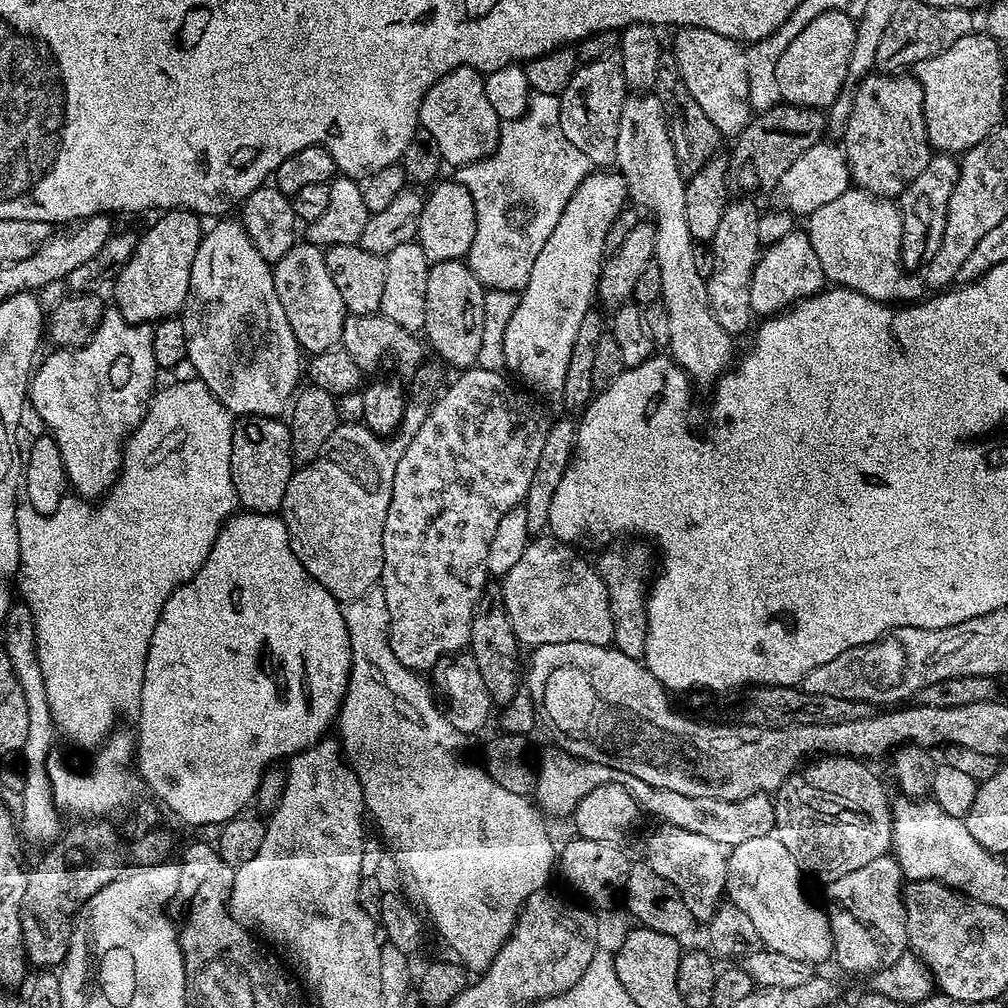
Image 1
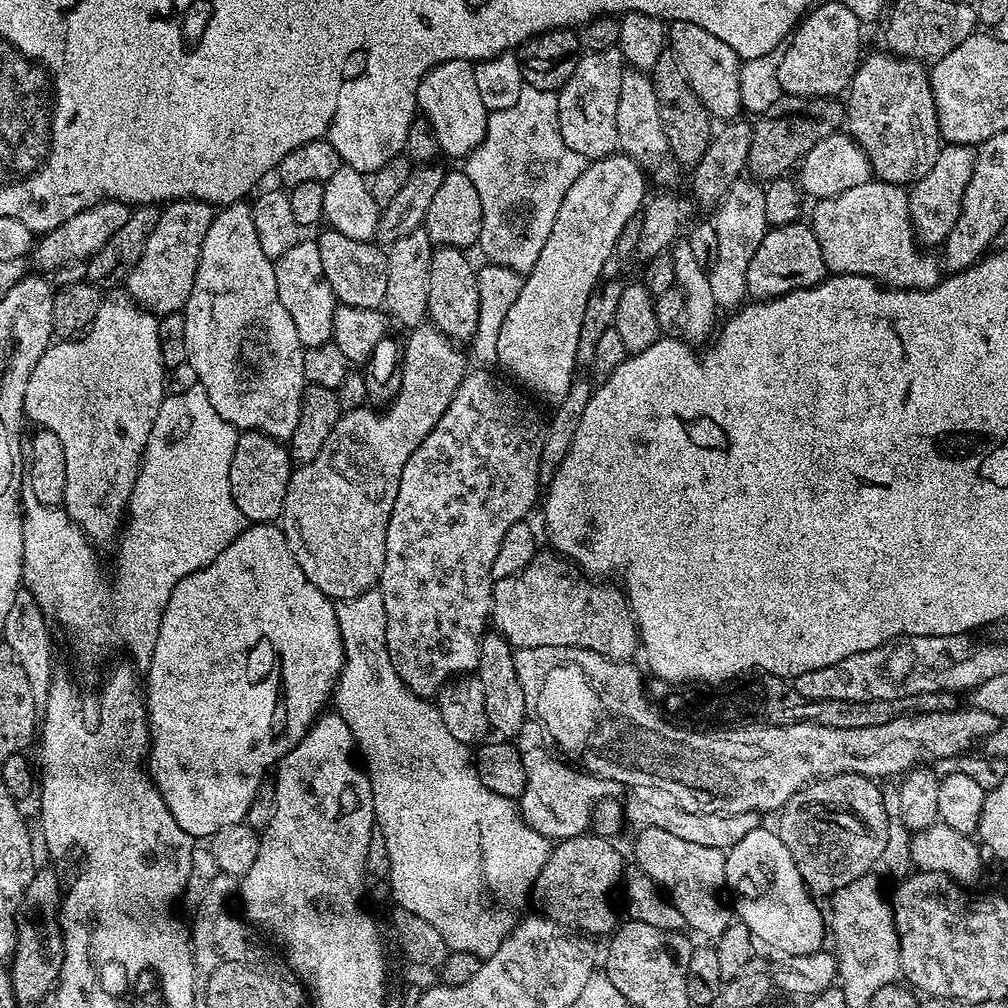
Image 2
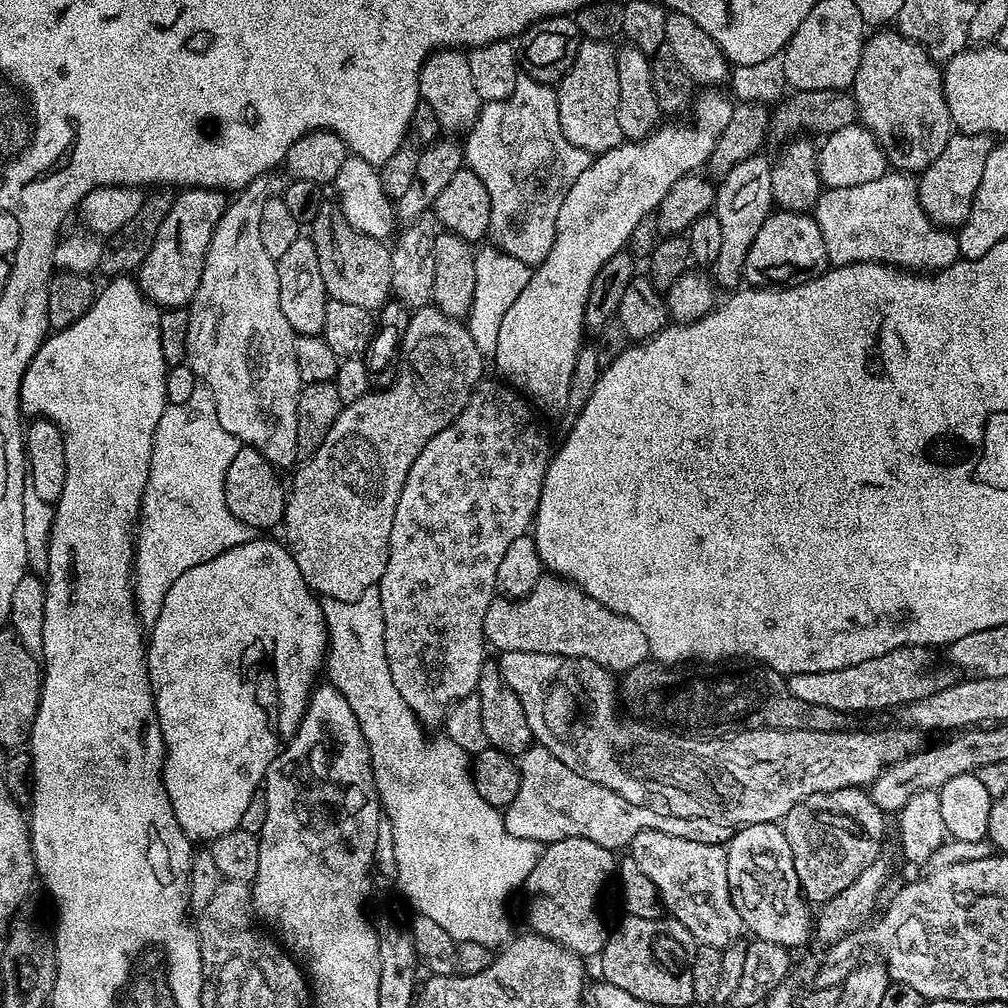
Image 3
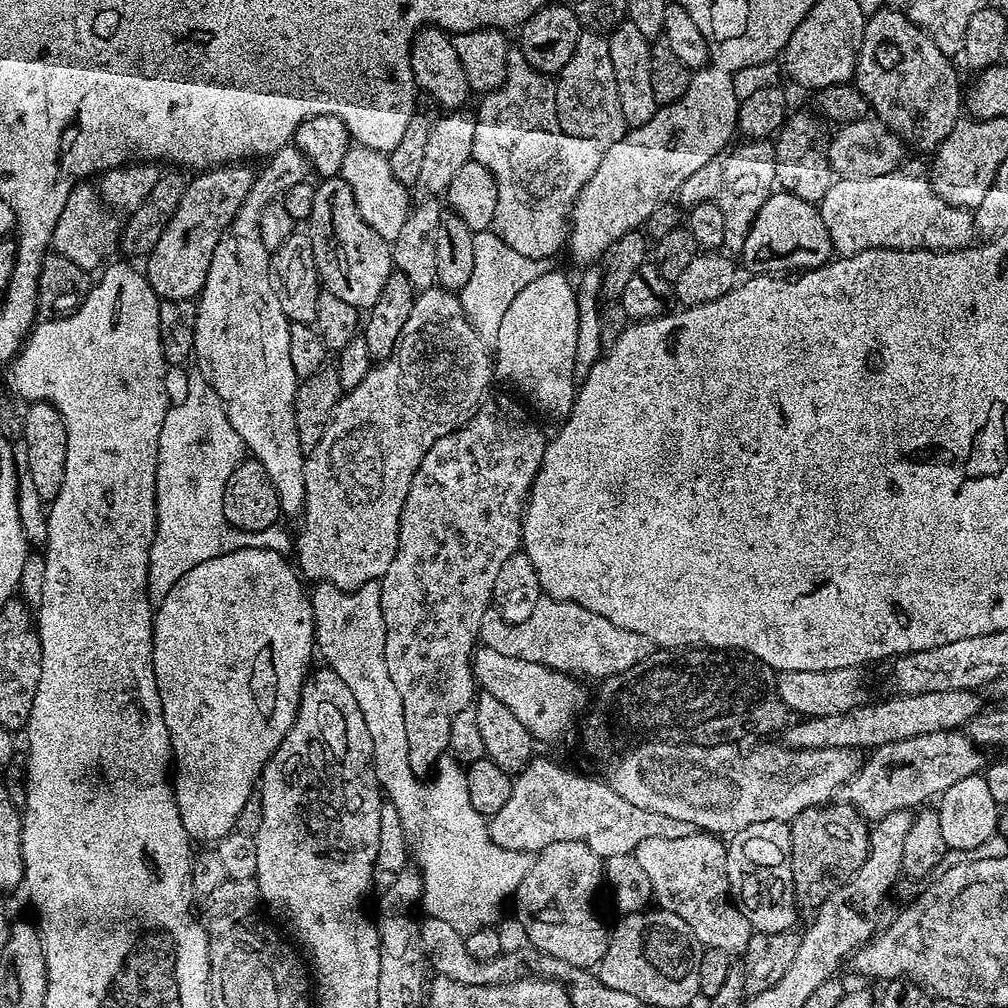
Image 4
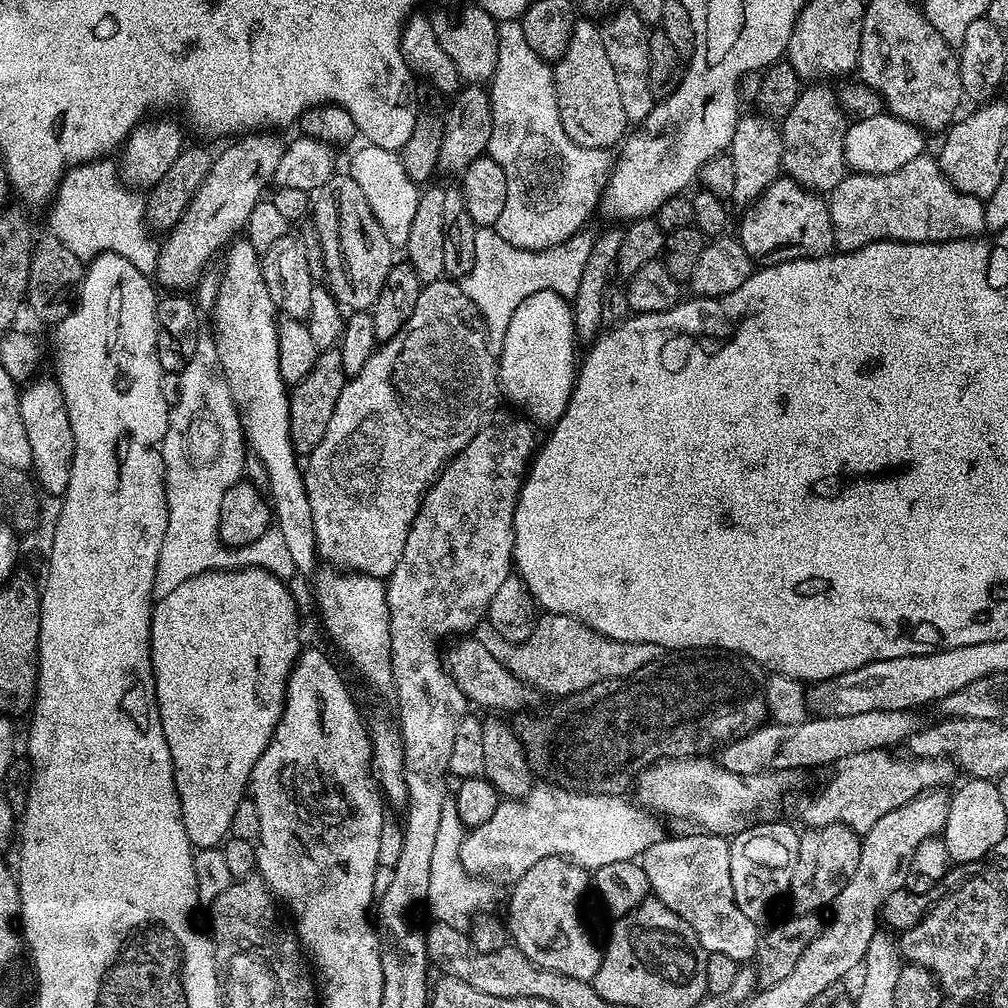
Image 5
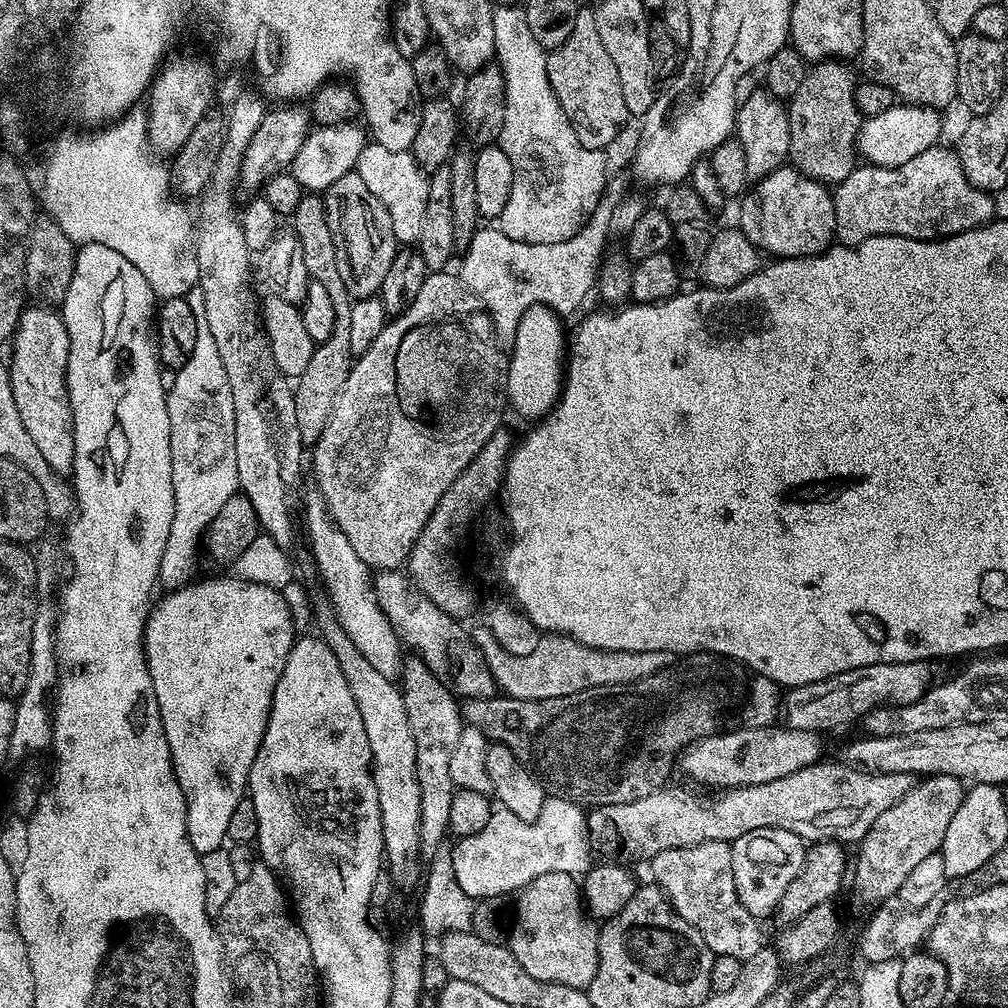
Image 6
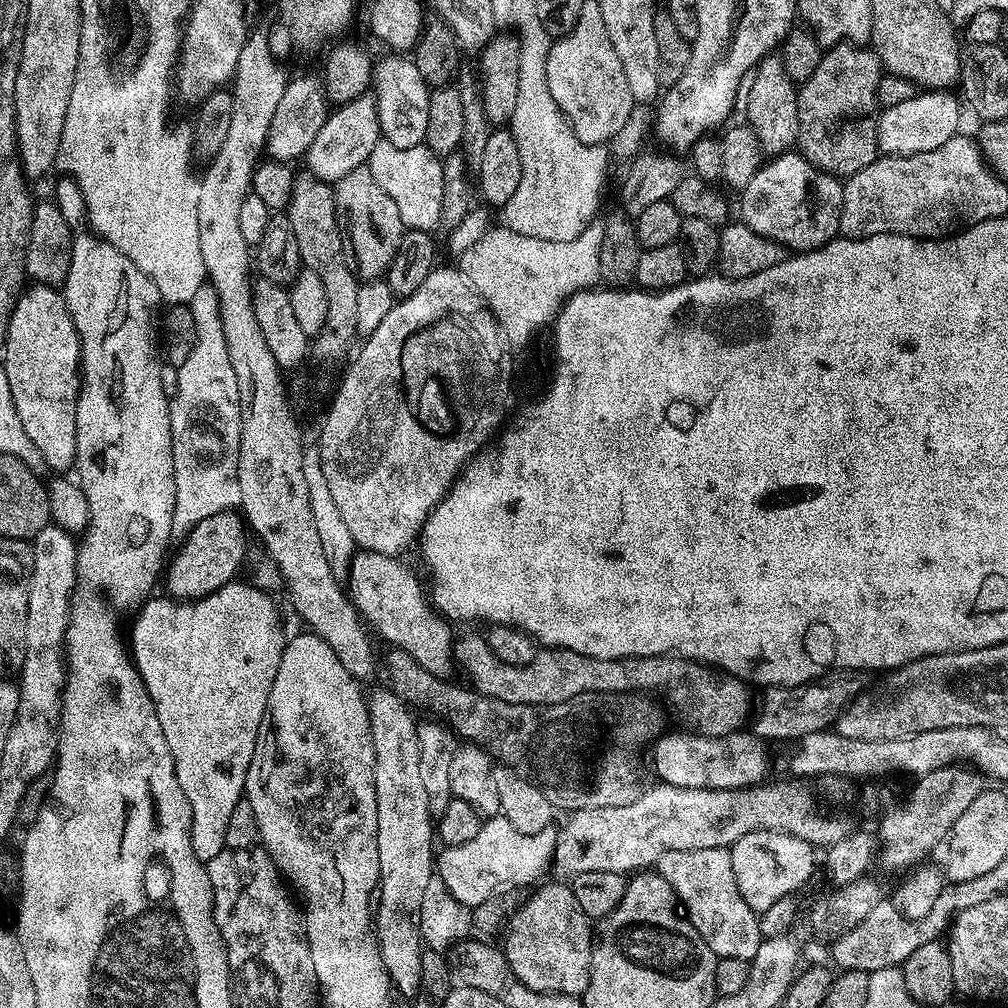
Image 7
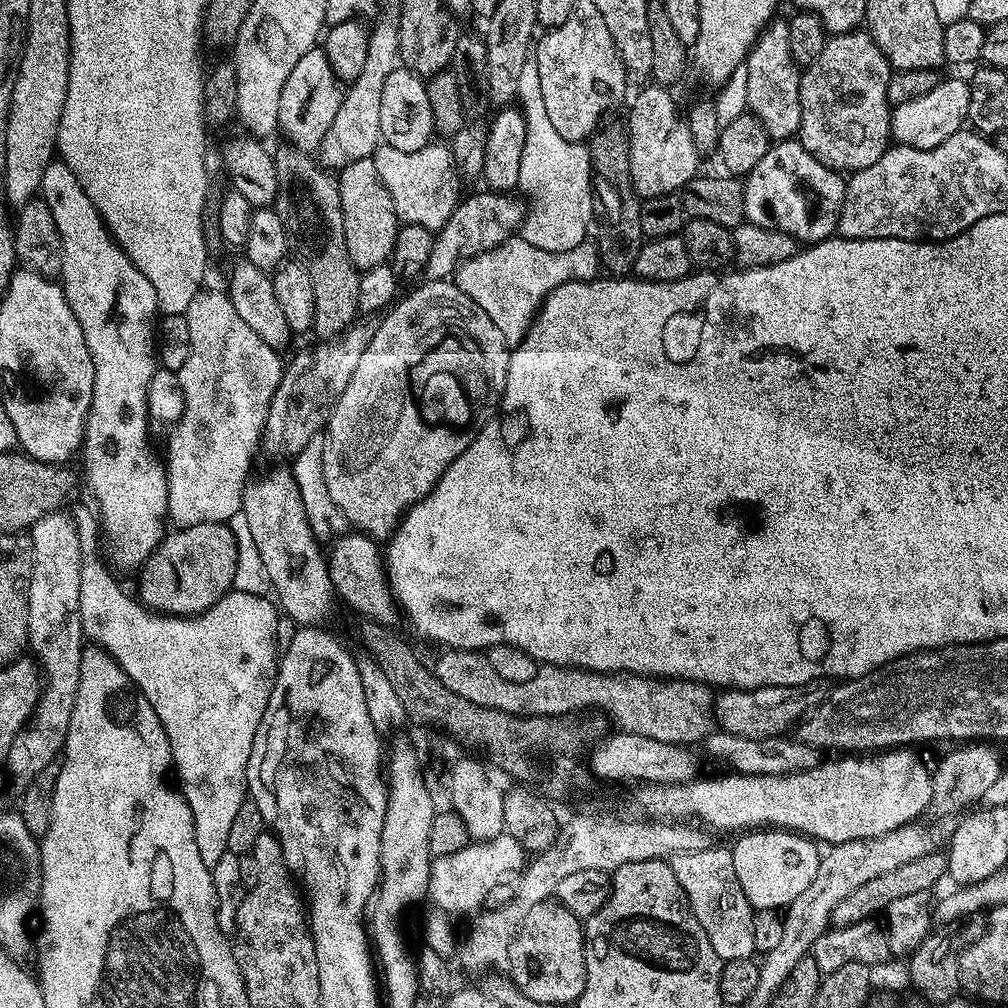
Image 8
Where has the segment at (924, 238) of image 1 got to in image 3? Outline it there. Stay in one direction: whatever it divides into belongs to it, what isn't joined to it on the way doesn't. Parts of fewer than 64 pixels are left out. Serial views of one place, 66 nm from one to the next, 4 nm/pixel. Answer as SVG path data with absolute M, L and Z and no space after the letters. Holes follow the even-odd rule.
M953 133L944 150L930 166L919 175L917 188L922 208L935 224L940 227L958 228L969 216L978 182L982 182L982 169L990 154L994 140L988 134Z

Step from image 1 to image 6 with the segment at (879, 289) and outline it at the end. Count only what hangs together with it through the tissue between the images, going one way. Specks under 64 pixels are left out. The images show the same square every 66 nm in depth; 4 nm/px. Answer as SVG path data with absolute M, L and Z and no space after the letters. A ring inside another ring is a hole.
M943 146L922 150L918 158L910 158L910 162L902 162L902 166L897 168L858 166L843 182L835 185L832 201L836 215L836 240L844 246L861 244L875 236L943 240L945 236L962 234L989 223L996 210L995 199L967 180L957 153L951 147L948 149Z

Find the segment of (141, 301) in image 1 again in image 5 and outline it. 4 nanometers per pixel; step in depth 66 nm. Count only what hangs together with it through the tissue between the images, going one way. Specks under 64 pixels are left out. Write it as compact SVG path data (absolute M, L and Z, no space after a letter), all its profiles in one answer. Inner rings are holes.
M246 134L237 144L217 155L206 174L202 186L186 206L184 217L167 233L156 253L155 279L165 284L165 289L184 294L195 289L205 275L208 263L216 251L223 249L247 229L250 210L269 191L274 181L274 170L284 153L285 141L276 134Z

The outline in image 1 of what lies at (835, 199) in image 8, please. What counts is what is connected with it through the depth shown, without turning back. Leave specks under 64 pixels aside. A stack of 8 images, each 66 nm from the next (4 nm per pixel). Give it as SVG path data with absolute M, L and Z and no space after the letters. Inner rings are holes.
M797 230L761 251L760 261L750 278L750 306L757 317L767 318L791 308L807 296L825 291L825 288L822 262L818 262L818 254L814 254L814 246L810 246L807 231Z

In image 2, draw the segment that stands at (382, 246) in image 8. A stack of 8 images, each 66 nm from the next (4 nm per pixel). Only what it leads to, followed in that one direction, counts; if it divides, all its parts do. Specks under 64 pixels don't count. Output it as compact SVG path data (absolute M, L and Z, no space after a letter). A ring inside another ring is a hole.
M328 228L321 236L315 237L318 255L322 258L322 270L326 273L326 282L330 282L330 290L334 290L337 301L346 306L362 306L363 308L380 308L386 298L386 266L388 253L379 243L366 240L346 238L346 234L338 234L338 230Z

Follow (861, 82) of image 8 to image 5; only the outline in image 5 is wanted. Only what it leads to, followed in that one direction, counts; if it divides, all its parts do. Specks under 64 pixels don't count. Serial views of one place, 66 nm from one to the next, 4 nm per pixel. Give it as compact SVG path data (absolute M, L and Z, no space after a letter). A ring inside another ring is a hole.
M812 82L801 91L794 106L779 121L782 156L780 167L787 179L793 180L809 192L831 194L846 175L844 139L849 121L840 108L837 89L824 82Z

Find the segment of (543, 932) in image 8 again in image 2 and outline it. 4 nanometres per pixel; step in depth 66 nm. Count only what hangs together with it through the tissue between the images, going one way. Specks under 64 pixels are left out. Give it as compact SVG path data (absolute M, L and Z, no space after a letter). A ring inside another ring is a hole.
M585 834L559 841L549 851L546 866L538 874L534 896L540 899L543 915L560 925L589 938L607 937L617 927L618 919L608 905L612 887L621 883L626 871L624 856L607 836Z

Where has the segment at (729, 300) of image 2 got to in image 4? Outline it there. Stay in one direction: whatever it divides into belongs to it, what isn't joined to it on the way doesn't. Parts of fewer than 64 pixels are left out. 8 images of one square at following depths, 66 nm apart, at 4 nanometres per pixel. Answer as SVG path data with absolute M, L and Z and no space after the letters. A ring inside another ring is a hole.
M767 139L749 140L738 144L723 157L722 194L718 201L725 226L725 240L722 248L728 254L739 254L743 250L746 234L750 234L750 226L758 210L762 210L766 198L770 198L777 187L773 145Z

